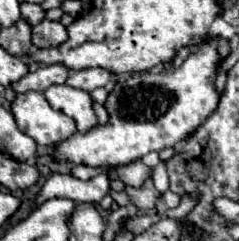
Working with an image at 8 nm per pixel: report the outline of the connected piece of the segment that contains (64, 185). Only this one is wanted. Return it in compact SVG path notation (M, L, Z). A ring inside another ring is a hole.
M109 170L93 176L91 180L77 180L71 174L53 174L45 180L35 196L35 204L43 204L51 198L69 198L73 202L93 202L97 204L105 194L111 192Z

